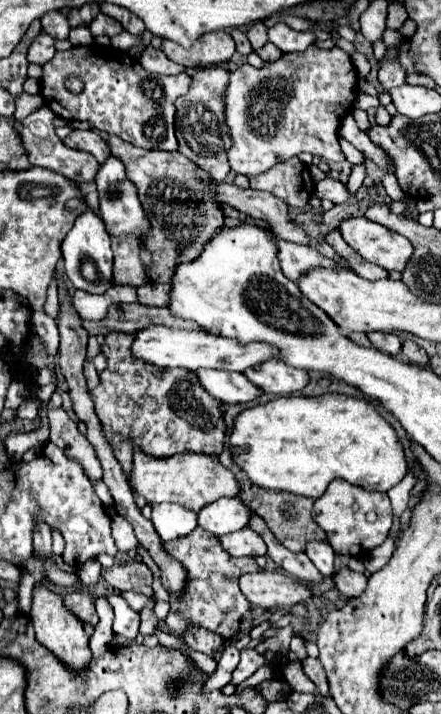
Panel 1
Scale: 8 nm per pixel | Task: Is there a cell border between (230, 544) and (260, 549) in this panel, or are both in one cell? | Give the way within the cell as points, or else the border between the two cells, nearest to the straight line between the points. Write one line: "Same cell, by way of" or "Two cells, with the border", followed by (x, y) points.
Same cell, by way of (244, 535)

